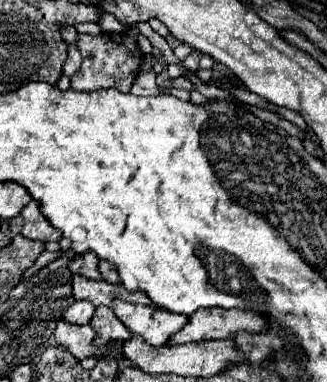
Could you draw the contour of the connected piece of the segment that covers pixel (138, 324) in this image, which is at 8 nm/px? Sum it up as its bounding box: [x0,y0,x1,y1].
[114,299,188,347]

